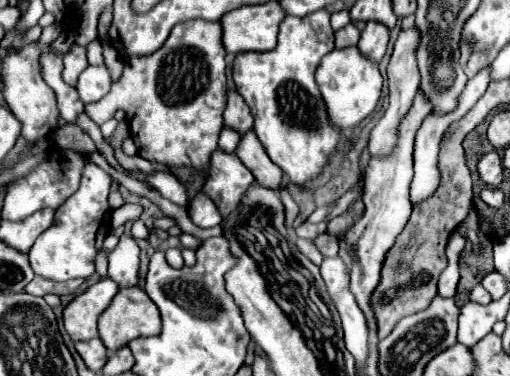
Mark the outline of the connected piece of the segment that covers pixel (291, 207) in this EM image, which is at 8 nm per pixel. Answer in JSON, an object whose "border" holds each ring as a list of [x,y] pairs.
{"border":[[[283,183],[283,186],[279,190],[280,198],[285,206],[285,223],[287,228],[291,228],[292,223],[296,219],[298,215],[298,205],[294,202],[291,195],[288,193],[288,190],[286,188],[286,183]]]}

